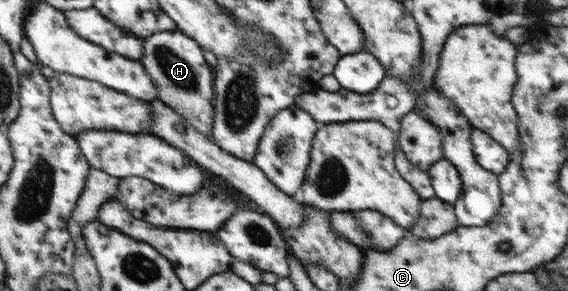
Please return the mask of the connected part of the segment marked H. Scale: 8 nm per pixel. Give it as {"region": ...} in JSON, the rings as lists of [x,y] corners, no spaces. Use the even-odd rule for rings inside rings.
{"region":[[[179,27],[144,38],[143,62],[145,70],[157,89],[158,99],[178,112],[189,124],[214,140],[213,120],[213,72],[203,60],[200,43],[183,34]]]}

